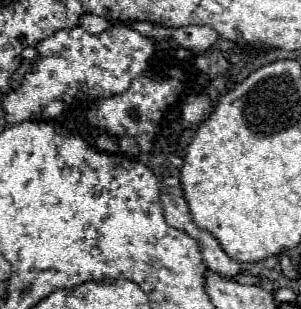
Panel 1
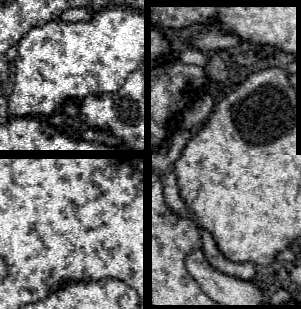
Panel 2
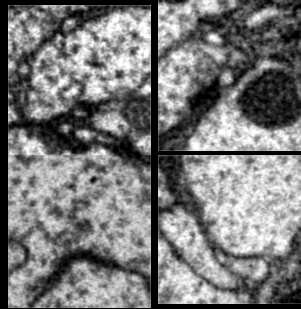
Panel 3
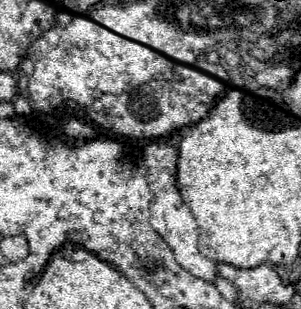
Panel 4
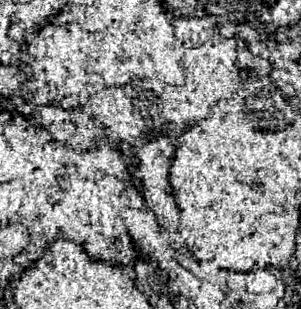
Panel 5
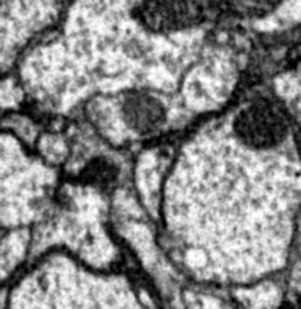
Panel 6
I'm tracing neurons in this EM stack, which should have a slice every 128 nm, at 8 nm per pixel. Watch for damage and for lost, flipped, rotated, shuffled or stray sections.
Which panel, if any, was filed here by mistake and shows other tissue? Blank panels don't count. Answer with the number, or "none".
none

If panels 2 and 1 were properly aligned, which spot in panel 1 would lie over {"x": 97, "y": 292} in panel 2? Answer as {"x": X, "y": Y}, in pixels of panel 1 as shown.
{"x": 105, "y": 288}

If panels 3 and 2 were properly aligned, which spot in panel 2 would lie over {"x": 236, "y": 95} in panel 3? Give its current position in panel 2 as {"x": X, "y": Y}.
{"x": 227, "y": 113}

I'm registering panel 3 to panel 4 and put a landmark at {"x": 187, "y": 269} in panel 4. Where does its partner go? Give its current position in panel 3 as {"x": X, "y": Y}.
{"x": 190, "y": 265}

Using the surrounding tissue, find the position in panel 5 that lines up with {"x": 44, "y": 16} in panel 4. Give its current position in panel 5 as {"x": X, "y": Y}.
{"x": 43, "y": 15}

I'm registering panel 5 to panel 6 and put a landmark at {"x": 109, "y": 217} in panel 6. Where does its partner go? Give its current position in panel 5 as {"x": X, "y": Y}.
{"x": 109, "y": 204}

